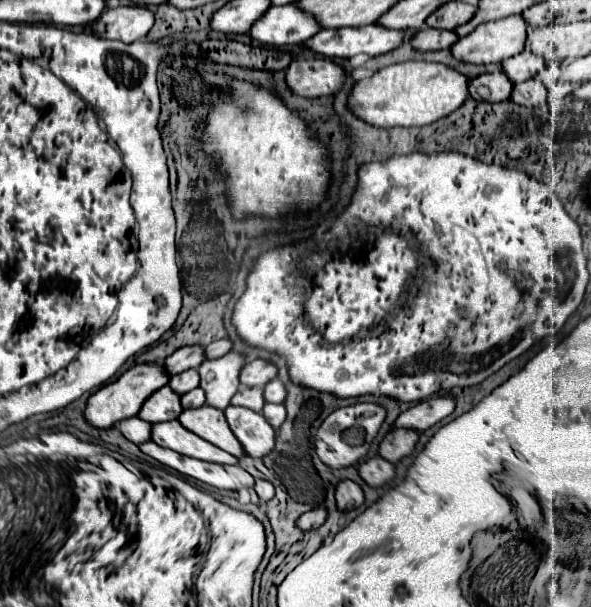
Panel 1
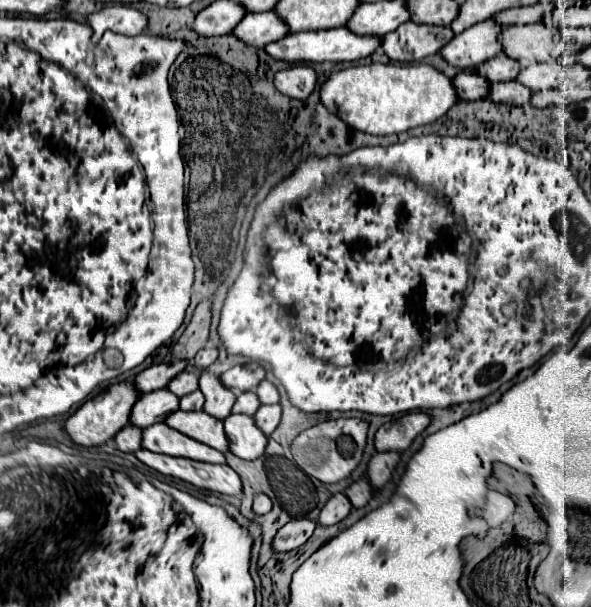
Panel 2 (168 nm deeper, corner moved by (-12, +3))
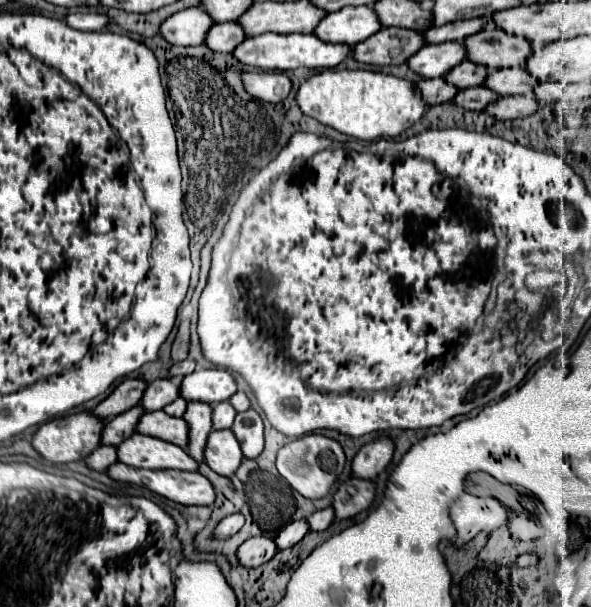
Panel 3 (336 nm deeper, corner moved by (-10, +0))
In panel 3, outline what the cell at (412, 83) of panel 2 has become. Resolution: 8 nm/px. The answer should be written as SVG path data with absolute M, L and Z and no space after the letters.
M324 70L302 82L296 102L306 116L360 140L396 138L414 126L428 104L414 92L414 82L370 70Z

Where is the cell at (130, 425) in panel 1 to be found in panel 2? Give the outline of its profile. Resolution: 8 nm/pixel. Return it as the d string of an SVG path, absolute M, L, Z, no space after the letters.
M126 425L124 429L120 429L116 433L114 443L116 443L118 451L124 451L124 453L138 451L140 449L140 429L136 429L132 425Z

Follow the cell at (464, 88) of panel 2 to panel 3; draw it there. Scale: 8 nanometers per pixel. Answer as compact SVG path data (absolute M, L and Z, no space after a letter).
M438 78L438 80L422 80L416 84L422 90L422 96L426 100L426 104L434 106L434 104L444 104L450 102L458 90L454 88L454 84L446 82L446 78Z

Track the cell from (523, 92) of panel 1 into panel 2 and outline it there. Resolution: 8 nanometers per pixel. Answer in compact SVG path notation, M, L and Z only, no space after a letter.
M506 81L506 83L496 83L490 87L488 101L494 103L506 103L506 105L526 105L528 103L528 89L518 85L518 81Z

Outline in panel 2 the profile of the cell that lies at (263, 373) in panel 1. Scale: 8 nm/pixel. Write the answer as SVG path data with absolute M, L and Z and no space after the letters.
M258 363L238 365L224 371L218 379L224 387L232 391L252 391L264 379L264 369Z

